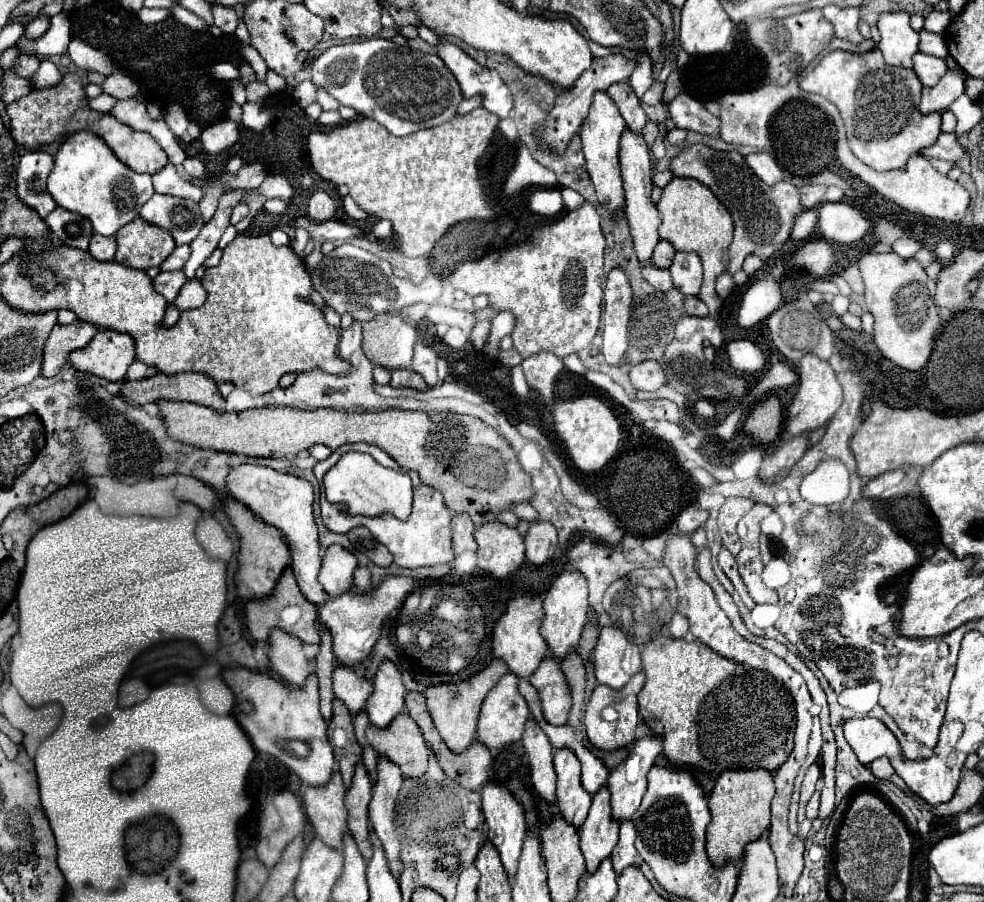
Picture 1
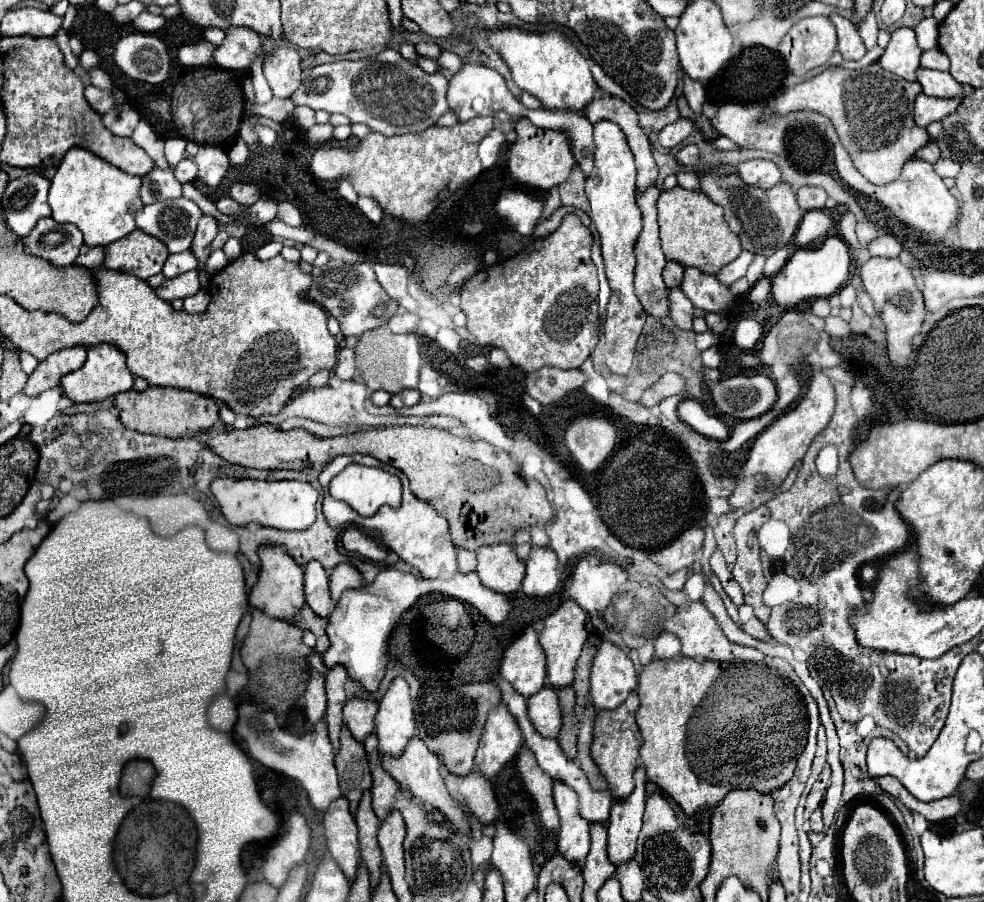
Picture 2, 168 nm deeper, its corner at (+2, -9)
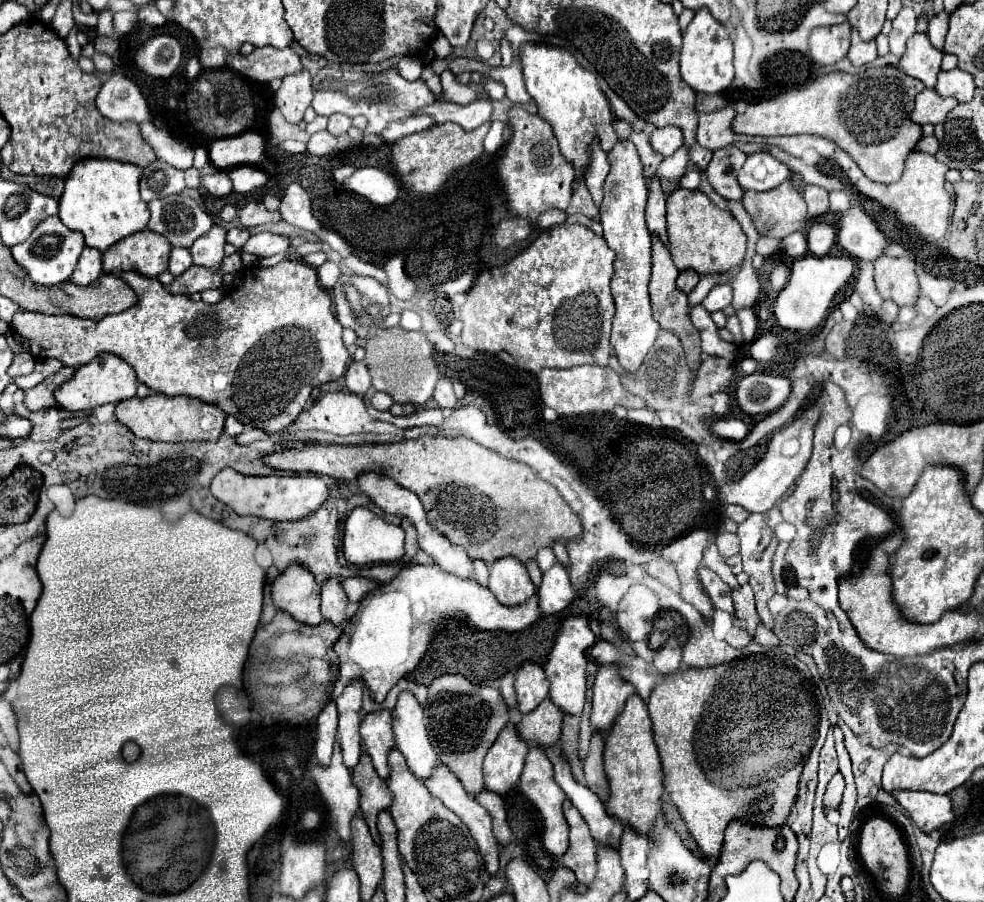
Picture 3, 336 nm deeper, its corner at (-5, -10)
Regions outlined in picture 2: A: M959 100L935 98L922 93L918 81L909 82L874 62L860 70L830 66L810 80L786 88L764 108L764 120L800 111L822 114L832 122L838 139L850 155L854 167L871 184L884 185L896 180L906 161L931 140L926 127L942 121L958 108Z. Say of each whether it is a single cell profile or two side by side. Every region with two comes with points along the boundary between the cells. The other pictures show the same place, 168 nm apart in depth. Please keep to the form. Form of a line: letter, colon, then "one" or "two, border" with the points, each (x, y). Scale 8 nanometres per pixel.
A: two, border (921, 93), (914, 99), (912, 117), (918, 125), (925, 128)

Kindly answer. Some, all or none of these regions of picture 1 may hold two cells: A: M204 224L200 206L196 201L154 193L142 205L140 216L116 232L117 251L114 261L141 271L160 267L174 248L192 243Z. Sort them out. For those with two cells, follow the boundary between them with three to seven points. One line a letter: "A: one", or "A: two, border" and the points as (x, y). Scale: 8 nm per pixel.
A: two, border (139, 216), (152, 224), (158, 224), (164, 228), (177, 245)

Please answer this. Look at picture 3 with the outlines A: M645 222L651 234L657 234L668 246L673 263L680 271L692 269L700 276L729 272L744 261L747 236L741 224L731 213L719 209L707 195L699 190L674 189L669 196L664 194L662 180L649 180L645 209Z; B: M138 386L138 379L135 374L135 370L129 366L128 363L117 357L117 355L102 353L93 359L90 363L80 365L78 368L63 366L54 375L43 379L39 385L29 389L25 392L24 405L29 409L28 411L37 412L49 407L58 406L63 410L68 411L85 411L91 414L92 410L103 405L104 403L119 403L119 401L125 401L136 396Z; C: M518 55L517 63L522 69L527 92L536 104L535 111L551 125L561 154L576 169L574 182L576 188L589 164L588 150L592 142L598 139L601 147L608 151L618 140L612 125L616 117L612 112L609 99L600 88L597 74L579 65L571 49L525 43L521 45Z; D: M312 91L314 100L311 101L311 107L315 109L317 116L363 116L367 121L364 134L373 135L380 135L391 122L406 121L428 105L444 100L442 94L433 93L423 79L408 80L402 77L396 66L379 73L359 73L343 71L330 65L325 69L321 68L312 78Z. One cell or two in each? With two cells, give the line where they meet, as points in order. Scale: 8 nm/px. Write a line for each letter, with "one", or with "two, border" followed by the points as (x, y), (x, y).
A: two, border (666, 196), (665, 235), (668, 245)
B: two, border (76, 368), (72, 377), (55, 392), (55, 400), (58, 405)
C: one
D: one

